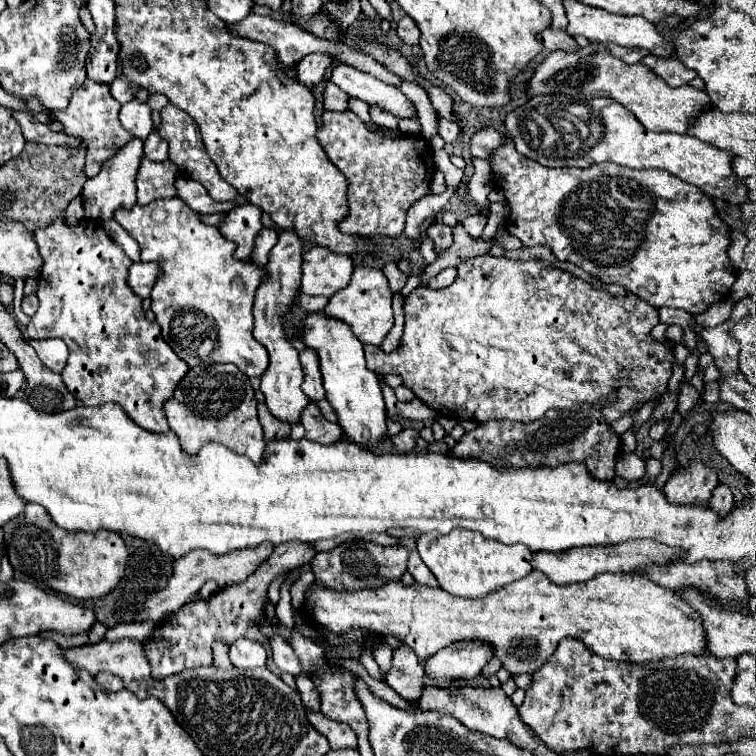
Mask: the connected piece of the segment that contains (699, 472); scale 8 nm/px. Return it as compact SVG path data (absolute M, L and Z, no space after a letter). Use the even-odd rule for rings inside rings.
M690 461L686 467L676 469L664 485L664 493L672 503L708 503L712 489L718 485L718 473L702 461Z

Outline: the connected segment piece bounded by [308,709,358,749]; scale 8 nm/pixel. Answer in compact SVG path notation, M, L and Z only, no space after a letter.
M308 709L308 721L318 733L322 733L328 739L332 749L358 747L356 745L356 733L346 723L336 723L336 721L320 715L320 711L310 711L310 709Z

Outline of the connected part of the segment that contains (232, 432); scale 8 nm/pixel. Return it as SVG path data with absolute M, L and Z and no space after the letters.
M214 363L204 367L192 367L182 377L174 395L164 403L170 429L178 435L180 445L192 455L204 443L222 443L228 449L248 455L256 465L264 455L264 435L256 415L256 397L248 375L244 375L234 363Z

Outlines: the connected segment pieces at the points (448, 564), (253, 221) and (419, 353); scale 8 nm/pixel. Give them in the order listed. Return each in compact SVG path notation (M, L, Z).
M456 529L448 535L424 533L418 537L416 545L422 561L438 579L440 587L458 597L484 597L490 595L504 585L528 575L532 571L530 557L532 551L524 545L504 545L494 539L486 539L484 535L468 529Z
M240 205L236 209L232 209L226 215L226 221L220 225L220 231L224 237L236 241L238 249L234 251L234 257L238 261L250 261L252 251L254 251L254 239L258 235L258 231L262 229L260 223L260 215L262 209L256 205Z
M492 255L468 259L458 267L458 279L450 287L416 287L404 299L404 317L406 325L398 349L384 353L378 345L364 345L368 367L376 375L400 375L404 387L420 401L438 411L438 415L458 421L510 419L530 423L548 409L572 407L572 403L582 401L596 403L596 399L604 399L616 387L622 395L616 395L612 407L604 407L604 419L612 423L630 407L642 407L654 395L664 393L675 362L674 352L666 342L656 343L650 337L650 329L658 323L658 311L652 305L632 293L628 297L612 297L538 259L512 261Z

